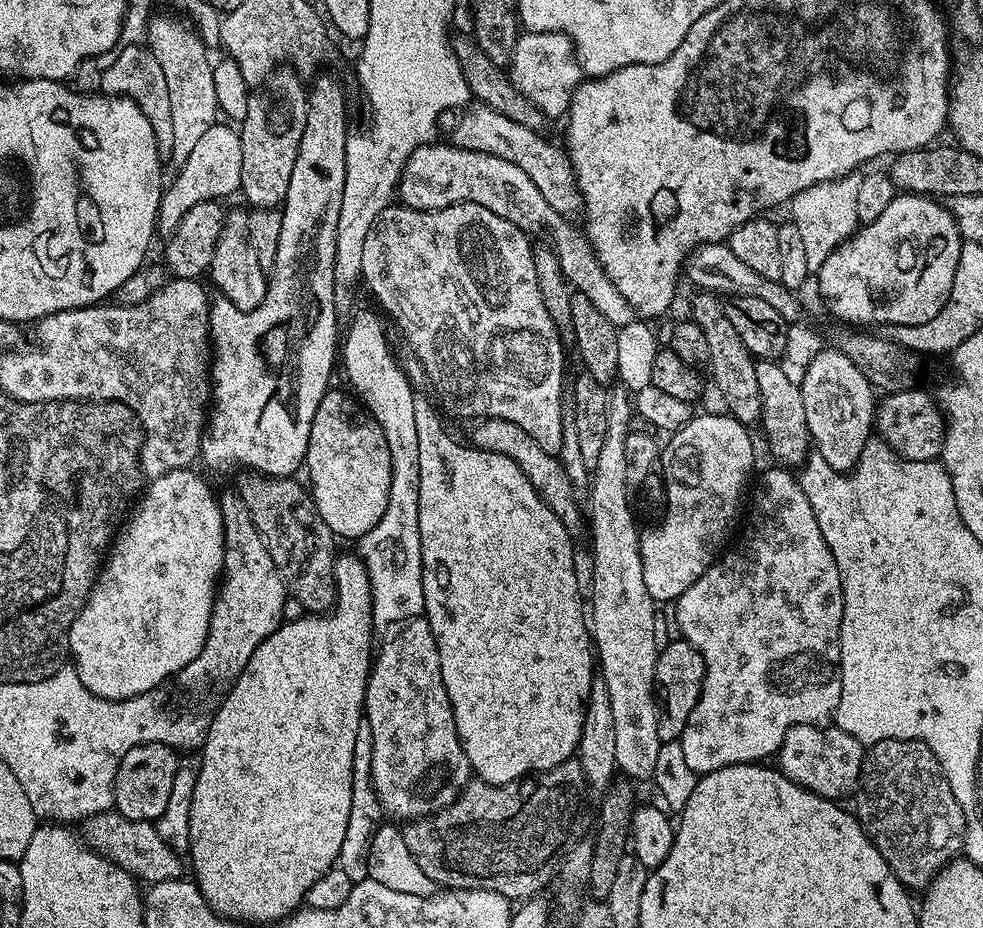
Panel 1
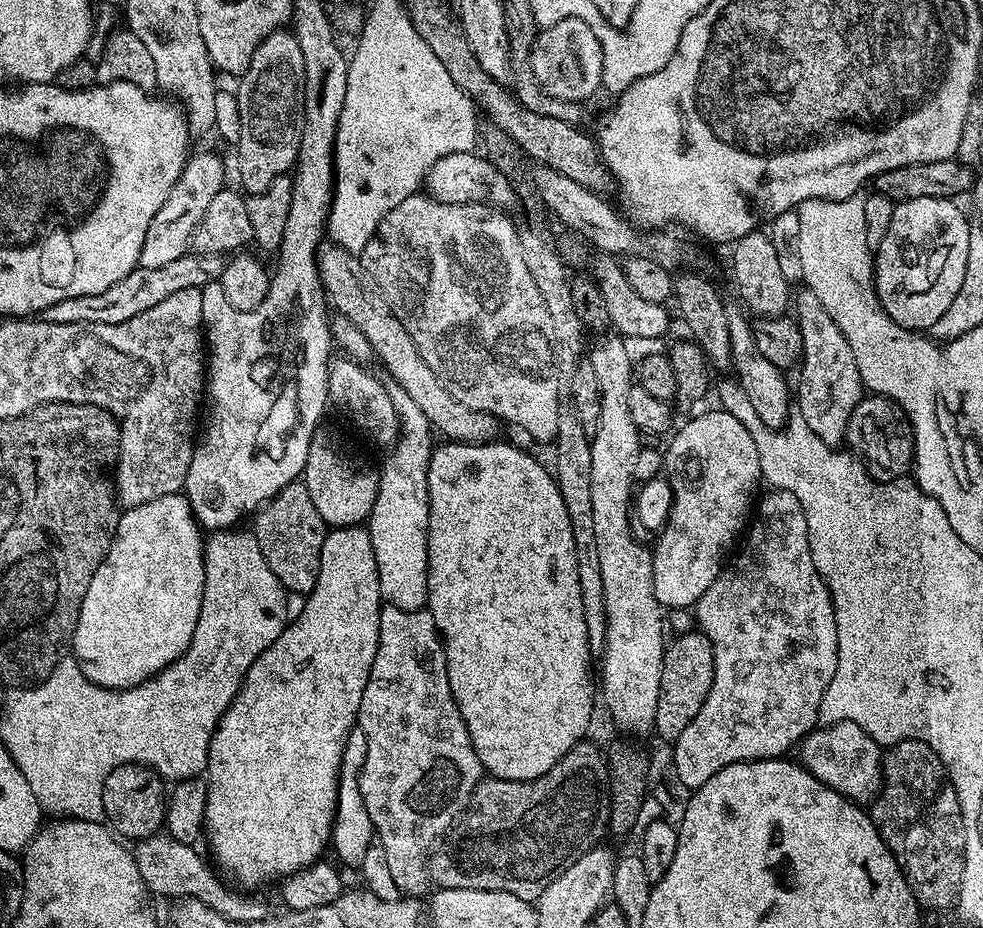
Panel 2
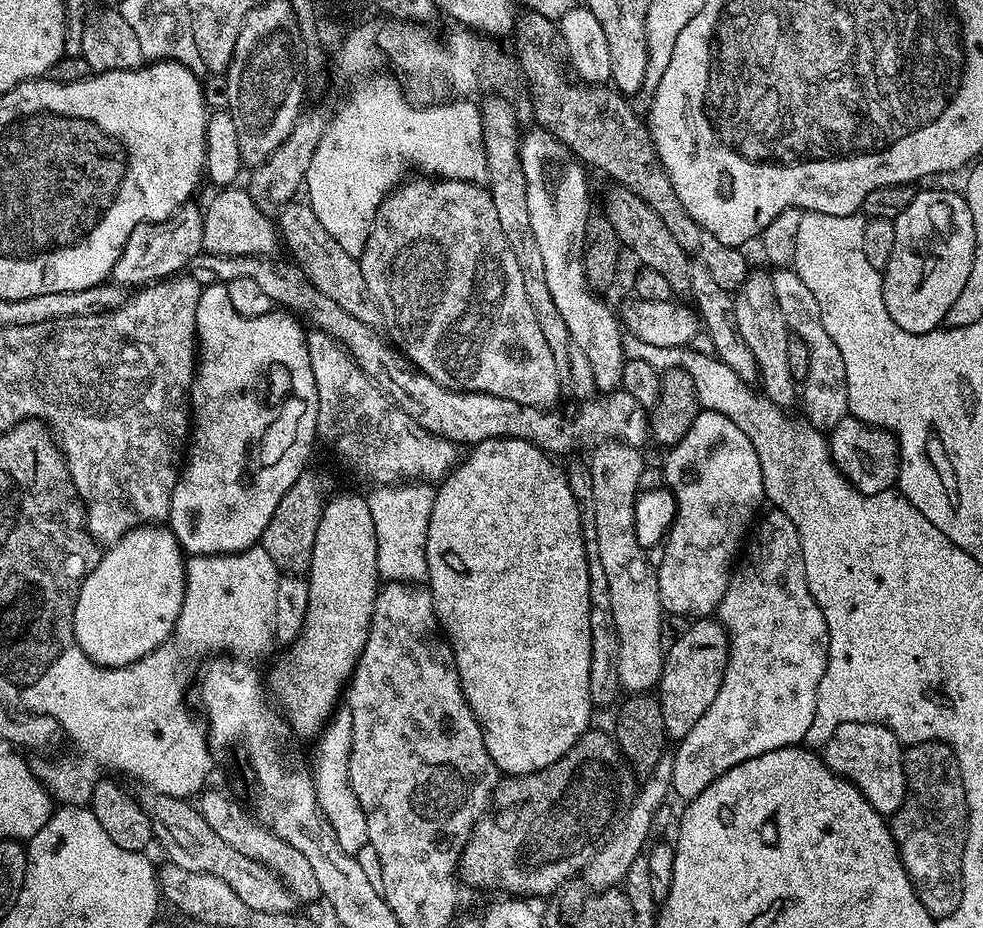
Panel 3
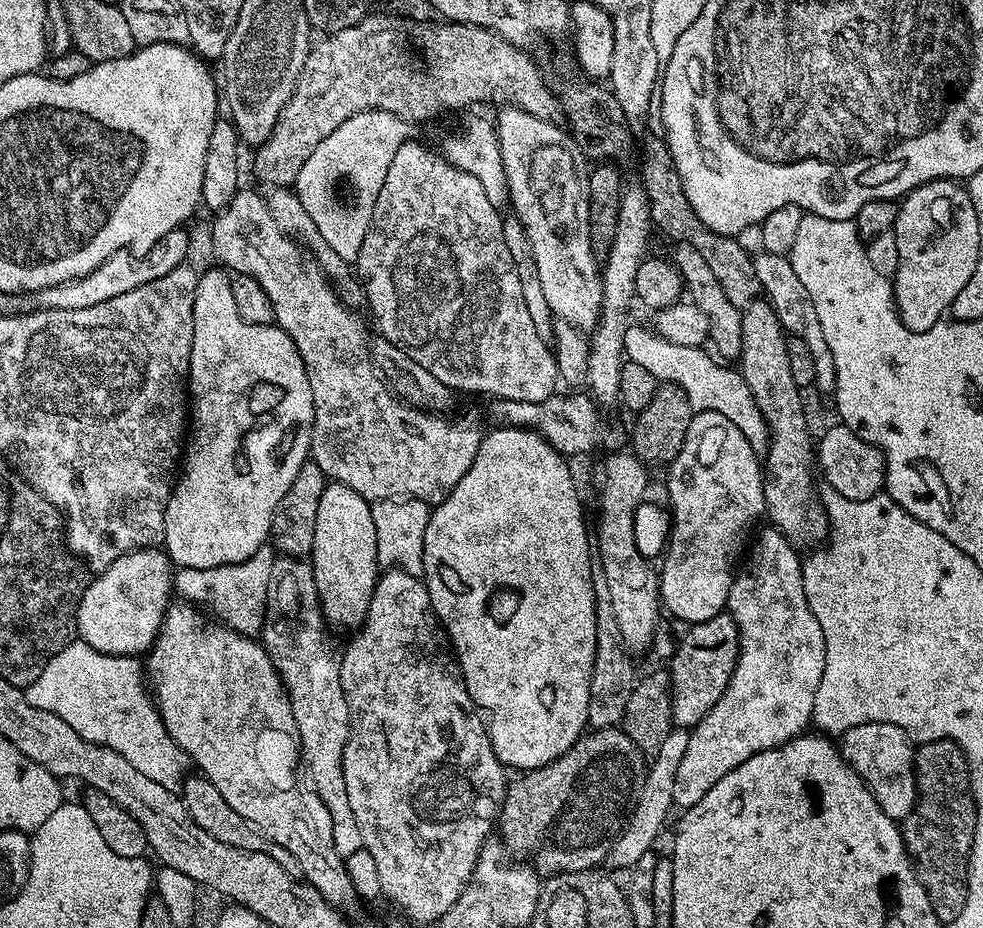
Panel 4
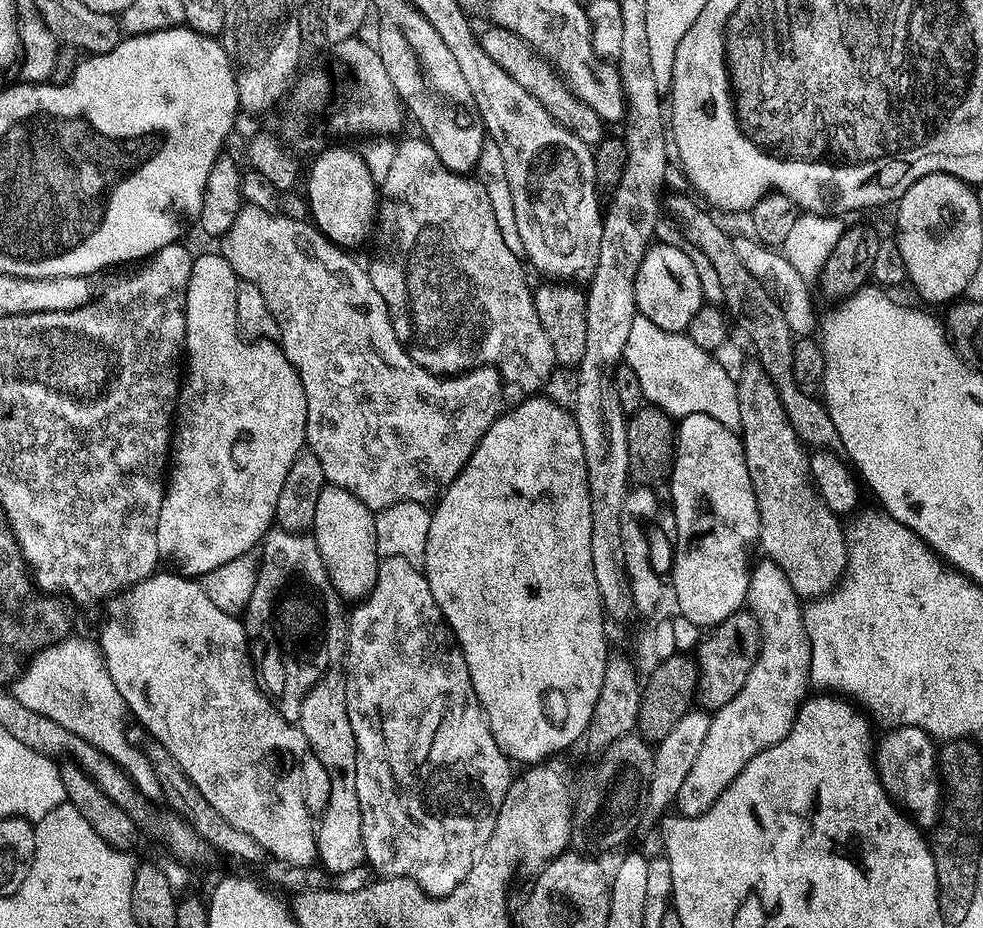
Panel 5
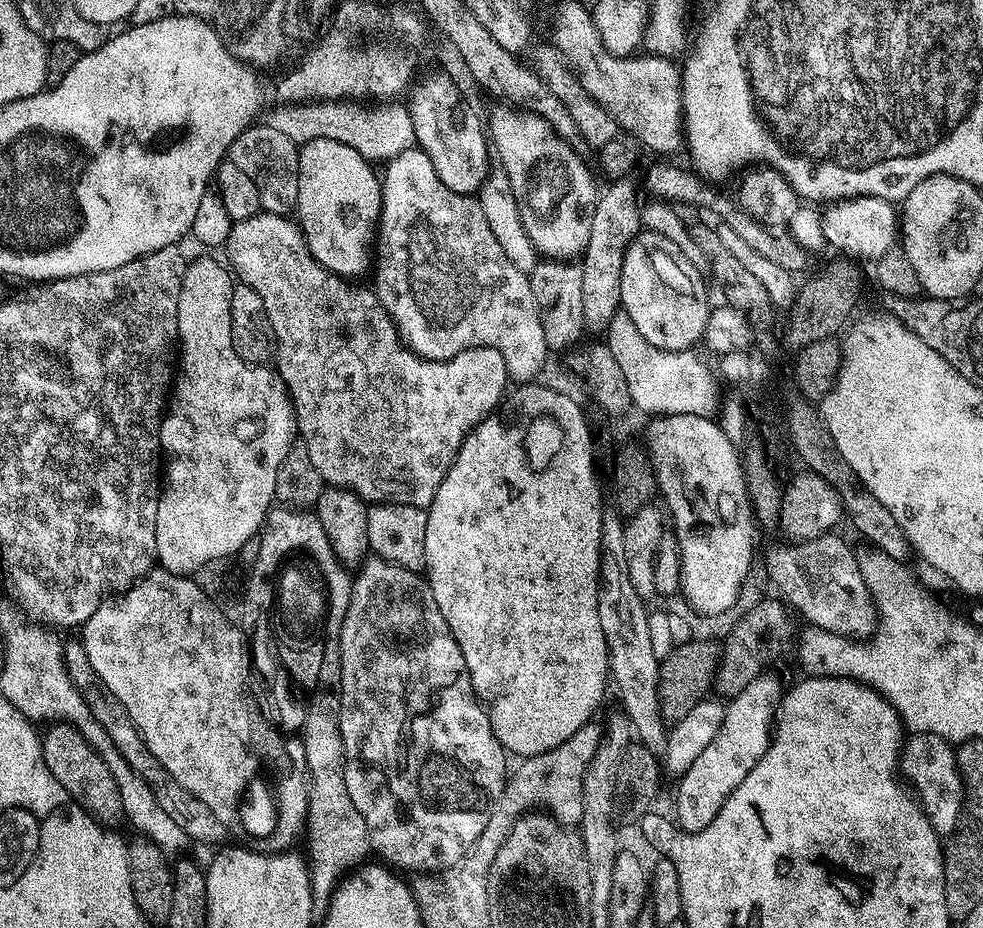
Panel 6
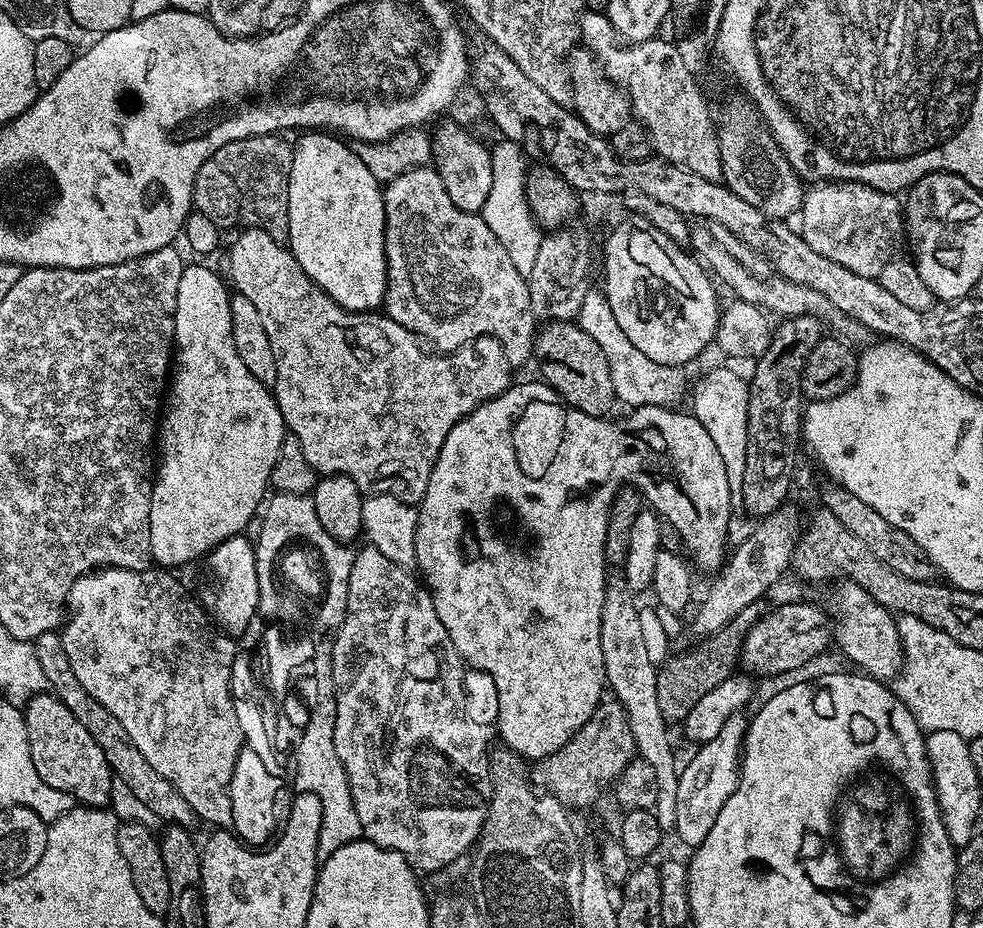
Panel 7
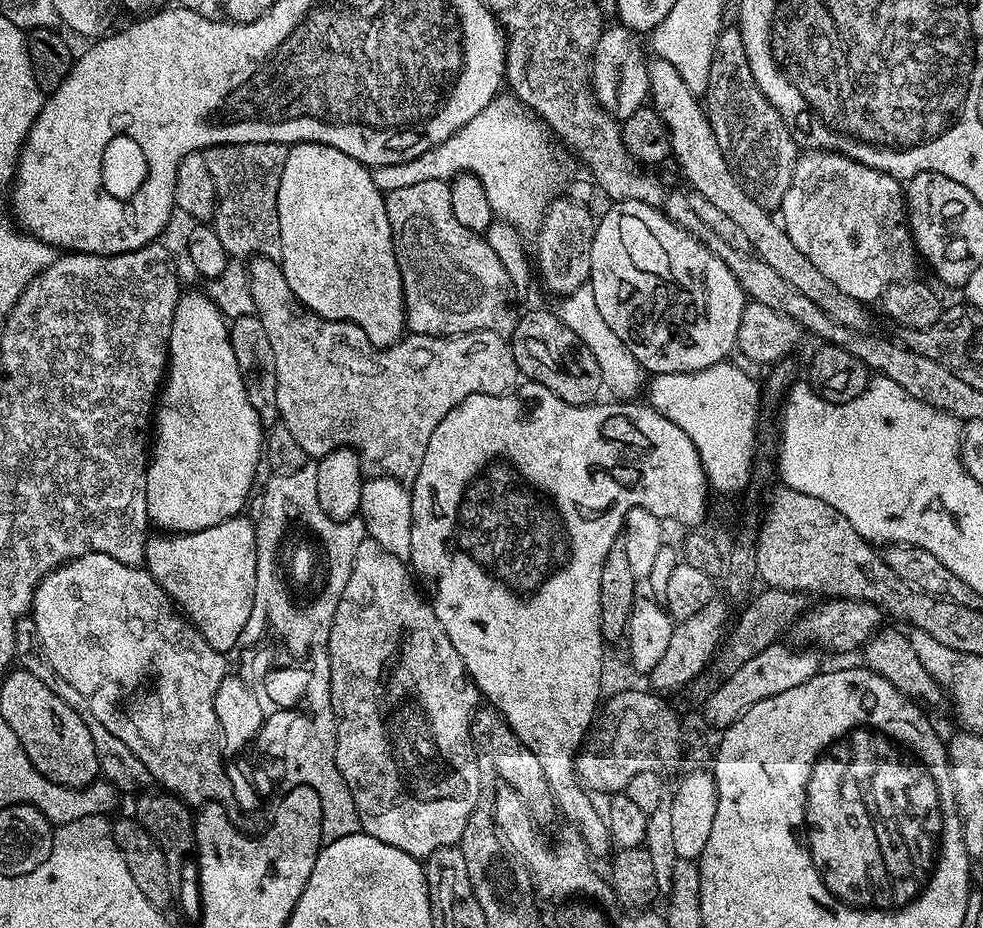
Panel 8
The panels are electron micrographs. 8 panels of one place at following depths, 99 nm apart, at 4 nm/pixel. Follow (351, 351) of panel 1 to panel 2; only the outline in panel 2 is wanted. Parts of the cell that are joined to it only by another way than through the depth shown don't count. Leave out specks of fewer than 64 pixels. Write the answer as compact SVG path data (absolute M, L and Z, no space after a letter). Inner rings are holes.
M392 386L389 387L388 393L390 394L390 402L394 404L394 410L398 416L400 435L397 436L395 444L391 445L390 452L392 452L392 457L385 462L384 469L382 467L379 469L378 498L374 498L374 510L367 518L366 527L372 539L372 545L374 546L374 562L378 562L378 582L380 583L381 597L388 604L398 606L402 610L418 610L419 608L424 608L428 602L428 519L430 518L428 467L430 466L430 458L432 457L432 449L434 447L434 439L432 440L432 436L434 437L434 429L430 421L426 418L426 414L422 414L422 409L415 404L414 398L410 398L410 394L406 394L406 390Z

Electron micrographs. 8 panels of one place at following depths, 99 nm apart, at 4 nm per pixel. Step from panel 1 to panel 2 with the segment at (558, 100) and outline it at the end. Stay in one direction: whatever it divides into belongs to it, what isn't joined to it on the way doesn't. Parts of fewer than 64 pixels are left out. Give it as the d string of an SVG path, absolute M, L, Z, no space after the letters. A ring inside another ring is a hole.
M566 18L562 22L554 22L554 26L539 29L530 54L530 66L534 70L534 78L538 78L538 82L544 88L544 92L559 100L585 102L584 100L590 99L596 91L601 91L602 88L600 82L604 73L602 46L598 42L598 38L591 26L578 18Z

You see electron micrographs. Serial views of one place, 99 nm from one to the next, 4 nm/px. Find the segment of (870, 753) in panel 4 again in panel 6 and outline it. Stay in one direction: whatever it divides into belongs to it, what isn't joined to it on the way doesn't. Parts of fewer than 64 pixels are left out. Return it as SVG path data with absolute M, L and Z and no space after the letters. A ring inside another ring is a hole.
M929 732L909 735L903 741L900 750L898 772L905 781L908 779L920 791L918 804L923 809L930 826L934 826L934 830L942 838L947 838L956 829L960 806L964 802L964 787L956 770L953 745Z

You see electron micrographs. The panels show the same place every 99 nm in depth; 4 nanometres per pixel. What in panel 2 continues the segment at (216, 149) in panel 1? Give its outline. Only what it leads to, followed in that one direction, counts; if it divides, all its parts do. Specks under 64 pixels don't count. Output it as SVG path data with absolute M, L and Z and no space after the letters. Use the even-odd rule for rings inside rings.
M212 152L193 153L184 164L182 174L178 174L178 182L174 182L170 194L166 194L166 202L150 218L150 226L146 226L146 238L142 242L139 267L162 266L182 258L182 254L189 251L192 243L192 235L202 222L202 214L206 214L206 206L226 187L224 180L224 164L220 157Z

